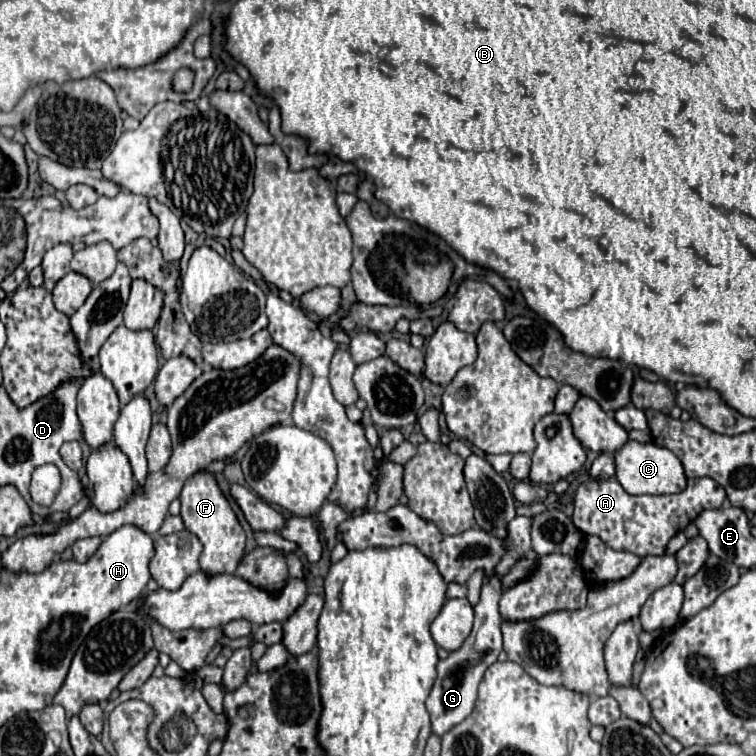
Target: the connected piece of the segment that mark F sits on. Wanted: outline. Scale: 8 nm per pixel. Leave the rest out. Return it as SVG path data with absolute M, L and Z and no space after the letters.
M200 471L196 475L192 475L182 493L180 493L180 503L182 503L182 511L180 517L186 525L186 529L190 533L194 533L202 545L204 551L200 555L200 567L208 577L214 575L222 575L222 573L234 573L242 555L244 555L244 547L246 547L246 535L244 529L240 527L230 503L226 501L226 497L222 495L222 491L218 489L214 477L206 471Z

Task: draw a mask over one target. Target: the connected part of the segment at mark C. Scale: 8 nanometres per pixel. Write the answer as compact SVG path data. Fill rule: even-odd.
M628 441L622 449L616 451L616 479L630 495L666 495L680 493L686 489L686 475L680 459L654 443L638 443Z

